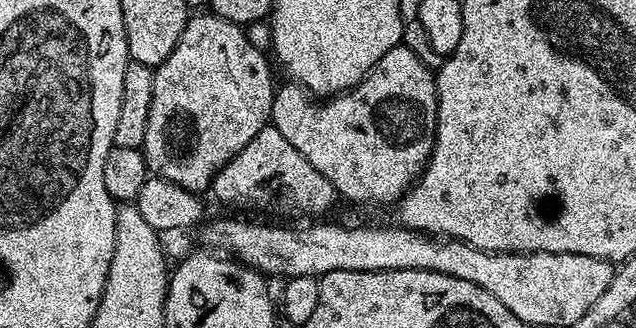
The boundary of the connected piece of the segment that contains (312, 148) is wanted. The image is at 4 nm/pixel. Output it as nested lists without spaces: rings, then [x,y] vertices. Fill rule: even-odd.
[[[400,43],[392,50],[388,50],[388,54],[384,54],[384,58],[380,58],[380,62],[376,62],[376,66],[372,66],[369,74],[355,88],[350,88],[347,92],[340,92],[336,96],[323,99],[321,102],[307,92],[301,84],[286,82],[283,88],[281,85],[275,91],[270,120],[272,126],[276,130],[280,130],[280,134],[284,134],[285,140],[292,142],[292,146],[296,146],[296,150],[300,150],[300,154],[304,154],[304,158],[308,158],[308,162],[312,162],[312,166],[316,166],[316,170],[320,170],[320,174],[324,174],[324,178],[328,178],[328,182],[332,182],[335,193],[341,199],[343,196],[344,199],[351,200],[354,204],[390,204],[390,206],[394,206],[406,195],[415,180],[422,175],[422,170],[430,161],[430,155],[434,149],[434,136],[438,132],[438,85],[436,76],[431,65],[425,64],[411,48],[406,47],[405,43]]]

